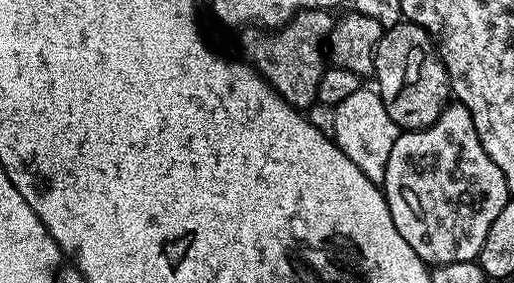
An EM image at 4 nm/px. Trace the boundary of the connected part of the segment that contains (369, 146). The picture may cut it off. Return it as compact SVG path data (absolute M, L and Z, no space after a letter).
M361 87L334 109L335 143L340 151L344 151L344 155L348 155L348 159L352 159L352 163L356 163L356 167L360 167L360 171L364 171L364 175L368 175L368 179L372 179L372 183L381 186L388 167L388 155L392 155L392 143L396 143L400 132L392 115L388 115L388 107L384 107L382 97L373 88Z

